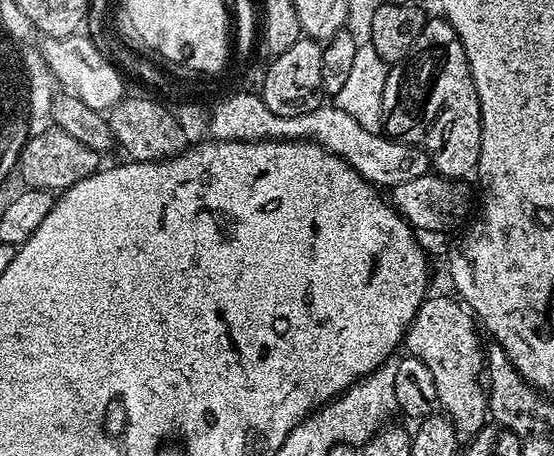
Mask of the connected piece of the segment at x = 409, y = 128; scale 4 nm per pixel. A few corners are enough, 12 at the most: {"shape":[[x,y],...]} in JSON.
{"shape":[[448,20],[387,69],[383,132],[438,175],[479,167],[481,106]]}

